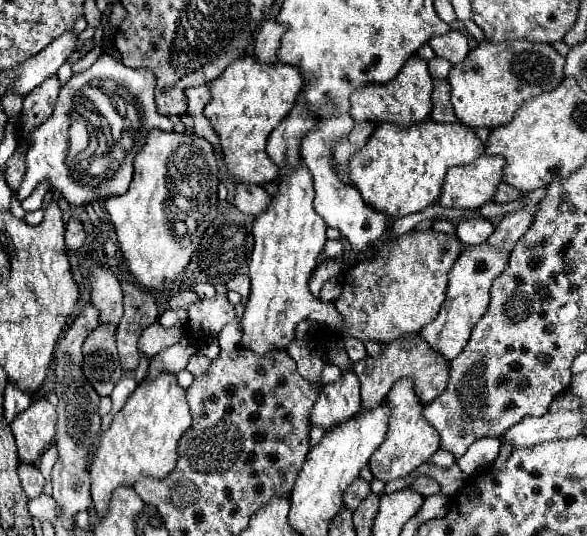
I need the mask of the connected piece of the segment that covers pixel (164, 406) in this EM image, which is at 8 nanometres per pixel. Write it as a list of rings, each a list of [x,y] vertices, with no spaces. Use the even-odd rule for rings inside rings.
[[[164,373],[154,381],[142,381],[128,397],[128,403],[114,415],[110,429],[102,435],[90,467],[90,491],[98,517],[106,515],[114,489],[122,485],[132,487],[142,477],[166,479],[174,471],[178,459],[178,441],[192,423],[192,413],[184,393],[186,391],[176,383],[176,375]]]

